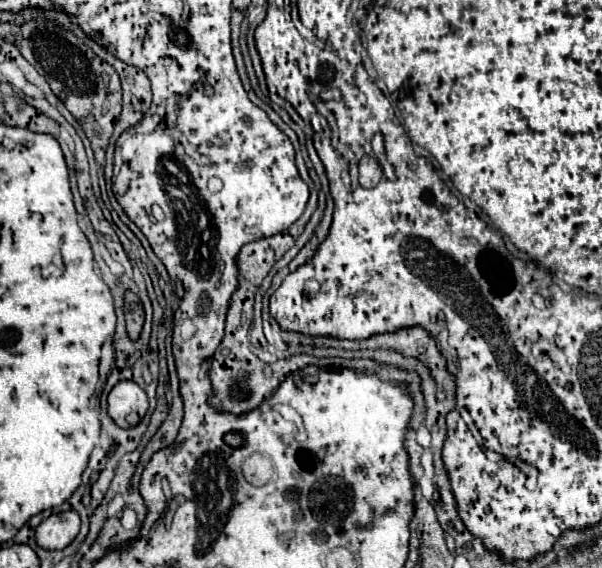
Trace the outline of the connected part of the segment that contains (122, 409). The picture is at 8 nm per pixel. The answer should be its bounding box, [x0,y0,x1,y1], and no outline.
[109,380,147,428]

